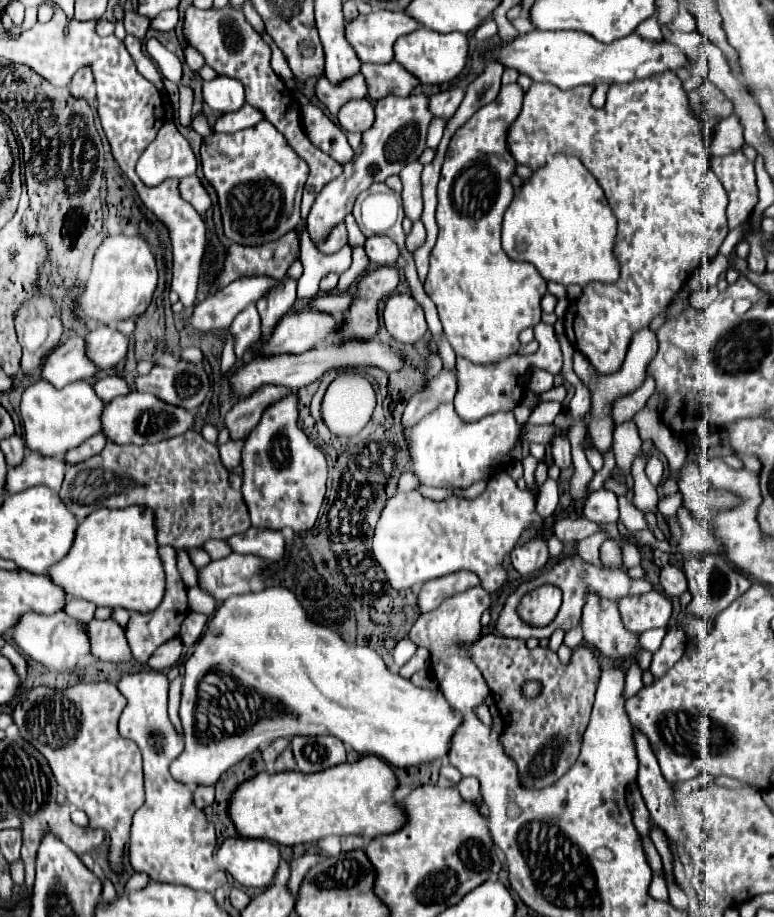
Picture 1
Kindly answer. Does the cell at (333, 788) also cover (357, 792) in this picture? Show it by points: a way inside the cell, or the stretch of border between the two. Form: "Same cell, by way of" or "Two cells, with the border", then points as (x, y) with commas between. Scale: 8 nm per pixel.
Same cell, by way of (340, 791)

